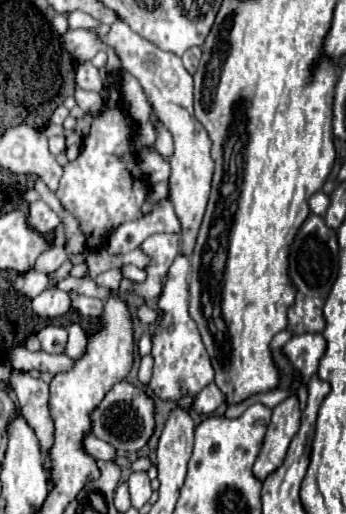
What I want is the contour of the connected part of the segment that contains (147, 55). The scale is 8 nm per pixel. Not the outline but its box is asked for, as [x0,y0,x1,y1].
[106,20,214,254]

